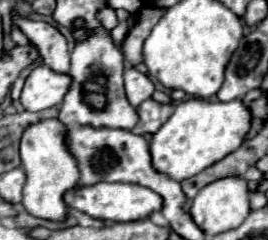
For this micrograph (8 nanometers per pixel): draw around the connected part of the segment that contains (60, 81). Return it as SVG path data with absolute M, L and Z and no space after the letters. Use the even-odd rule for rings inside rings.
M37 67L25 81L21 103L27 111L43 111L55 107L63 101L65 93L71 87L69 73L57 73L49 67Z

